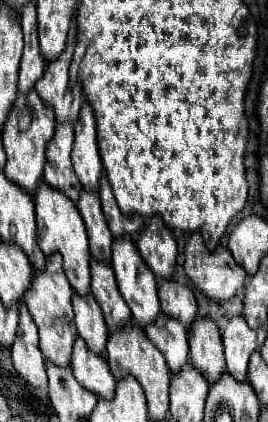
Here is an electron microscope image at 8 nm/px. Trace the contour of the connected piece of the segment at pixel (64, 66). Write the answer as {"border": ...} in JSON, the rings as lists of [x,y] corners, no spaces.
{"border":[[[76,42],[68,44],[56,60],[48,62],[42,78],[36,82],[36,90],[38,90],[40,98],[54,108],[58,122],[64,122],[64,120],[76,122],[80,104],[82,104],[80,82],[76,82],[72,86],[70,76],[68,76],[74,46],[76,46]]]}

